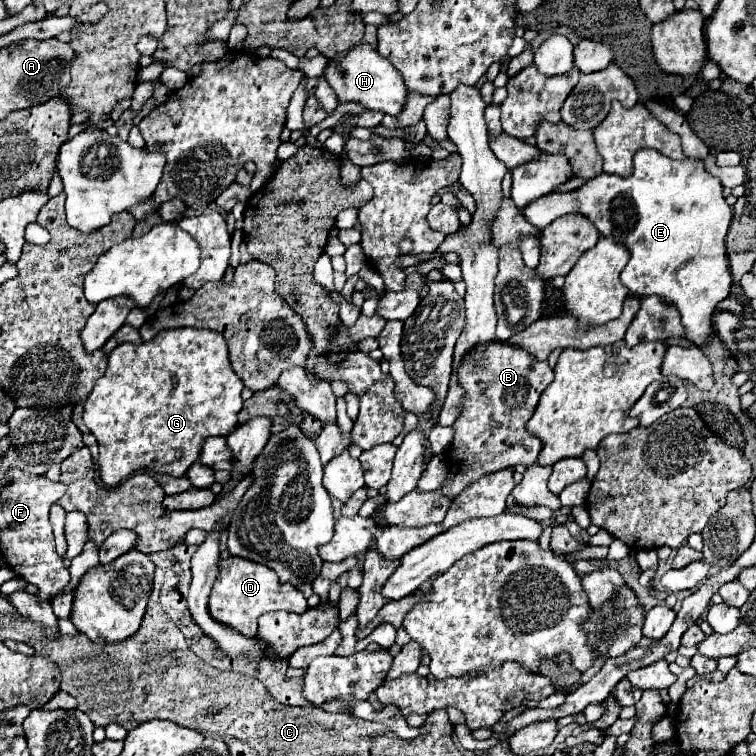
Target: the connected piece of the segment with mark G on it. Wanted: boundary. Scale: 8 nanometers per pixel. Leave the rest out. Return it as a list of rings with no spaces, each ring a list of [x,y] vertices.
[[[173,328],[173,330],[163,330],[159,332],[153,340],[143,342],[143,344],[119,344],[115,348],[115,352],[109,354],[109,362],[107,362],[107,370],[103,374],[103,378],[99,378],[89,394],[89,398],[85,400],[85,412],[83,412],[83,424],[91,430],[91,434],[97,438],[99,444],[99,460],[97,460],[97,470],[99,476],[103,480],[105,486],[117,486],[121,480],[125,480],[127,476],[135,474],[135,472],[161,472],[161,474],[171,474],[171,476],[183,476],[187,472],[187,468],[197,462],[199,458],[199,448],[203,444],[203,440],[207,436],[227,436],[229,432],[233,432],[237,428],[237,414],[243,408],[243,400],[241,400],[241,390],[243,390],[243,382],[239,380],[239,376],[235,376],[231,364],[229,364],[229,356],[227,356],[227,344],[223,342],[223,336],[215,330],[195,330],[195,328]]]

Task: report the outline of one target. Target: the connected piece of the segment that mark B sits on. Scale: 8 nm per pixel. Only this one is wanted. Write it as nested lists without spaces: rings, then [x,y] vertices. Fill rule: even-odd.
[[[493,340],[493,342],[473,346],[471,352],[467,352],[461,358],[461,366],[457,370],[457,380],[459,380],[461,388],[465,390],[465,394],[463,394],[463,408],[451,426],[455,430],[455,436],[447,450],[449,474],[447,474],[447,480],[443,482],[443,496],[447,496],[449,500],[453,500],[473,480],[477,480],[489,472],[497,472],[499,468],[517,466],[517,464],[529,468],[537,460],[541,442],[525,430],[525,424],[533,416],[539,396],[551,384],[553,370],[549,368],[547,362],[535,360],[521,346]]]

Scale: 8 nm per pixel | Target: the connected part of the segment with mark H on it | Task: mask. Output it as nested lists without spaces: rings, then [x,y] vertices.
[[[357,44],[355,48],[351,48],[343,56],[341,64],[331,64],[325,70],[325,78],[329,86],[335,90],[335,94],[339,96],[339,102],[351,102],[351,100],[361,102],[365,108],[379,110],[389,116],[401,114],[409,94],[399,70],[395,70],[393,64],[387,58],[379,56],[379,52],[369,44]]]

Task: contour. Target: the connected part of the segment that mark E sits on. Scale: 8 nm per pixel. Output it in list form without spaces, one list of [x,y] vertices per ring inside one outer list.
[[[645,148],[635,154],[631,176],[623,178],[601,172],[575,192],[553,192],[533,200],[523,210],[523,216],[531,226],[543,230],[563,214],[581,212],[597,226],[601,236],[625,246],[631,258],[621,272],[621,284],[637,296],[655,294],[675,304],[683,318],[687,339],[669,338],[667,346],[689,348],[695,346],[692,342],[697,346],[707,344],[713,330],[711,318],[715,306],[729,296],[731,288],[725,234],[733,212],[721,190],[719,178],[711,176],[701,160],[687,158],[679,162]]]

